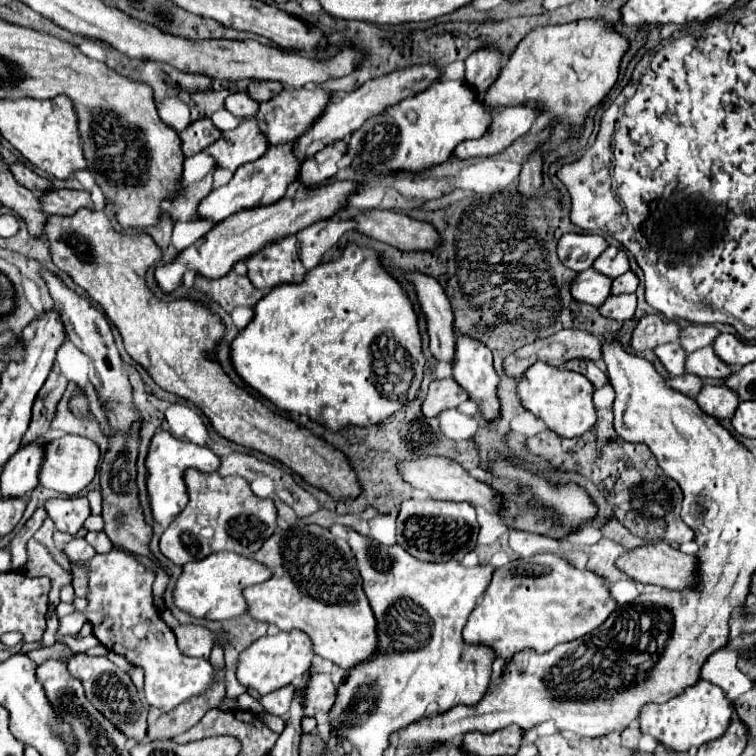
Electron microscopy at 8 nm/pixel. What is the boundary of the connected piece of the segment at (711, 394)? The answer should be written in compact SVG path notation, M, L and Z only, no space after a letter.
M705 385L695 397L695 401L707 415L719 421L731 419L739 405L739 397L735 395L735 391L727 389L725 385Z

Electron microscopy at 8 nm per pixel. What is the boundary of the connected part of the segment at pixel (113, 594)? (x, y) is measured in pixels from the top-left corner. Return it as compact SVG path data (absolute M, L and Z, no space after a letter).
M111 549L109 553L95 553L89 561L87 561L87 585L89 585L89 593L87 593L87 609L85 611L75 611L67 617L61 619L63 627L59 625L57 635L75 635L77 629L81 629L85 623L89 623L93 627L93 635L99 639L101 645L105 645L109 651L123 655L133 669L135 667L143 667L145 671L145 701L159 709L161 713L167 713L171 709L175 709L179 703L183 703L192 696L203 694L217 679L224 679L226 670L215 670L209 661L205 659L191 659L179 653L177 643L175 643L175 633L173 629L161 619L161 613L157 611L155 603L153 603L153 593L151 593L151 585L155 579L155 571L145 567L143 563L139 563L131 553L119 551L119 549Z

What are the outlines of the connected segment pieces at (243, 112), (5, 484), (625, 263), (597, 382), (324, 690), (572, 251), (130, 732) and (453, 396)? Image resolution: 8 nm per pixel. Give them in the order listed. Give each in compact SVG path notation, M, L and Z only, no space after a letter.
M233 93L225 101L225 109L231 111L239 121L243 121L243 119L255 117L255 113L259 109L259 103L253 101L247 93Z
M35 439L21 447L7 463L1 473L1 495L3 497L25 497L39 485L39 469L43 465L43 449L47 439Z
M609 247L607 253L603 253L603 257L599 257L599 261L595 261L593 267L599 273L615 279L615 277L619 277L619 275L623 275L623 273L629 271L629 259L627 259L625 251Z
M587 361L587 373L585 373L585 377L593 383L595 389L601 389L603 385L607 385L607 377L605 377L605 373L603 373L593 361Z
M311 673L305 689L303 689L303 713L315 715L317 711L329 711L335 703L335 685L331 675Z
M565 233L557 243L561 263L573 271L585 271L607 249L607 241L595 233Z
M73 655L67 661L67 669L73 677L77 677L85 687L85 697L103 713L111 723L123 731L127 739L135 739L137 743L145 739L147 735L147 713L149 707L141 701L133 681L125 671L121 671L117 665L113 665L107 657L89 657L89 655Z
M453 377L435 379L429 385L429 393L421 405L421 415L437 417L445 409L453 409L465 401L465 391L457 385Z

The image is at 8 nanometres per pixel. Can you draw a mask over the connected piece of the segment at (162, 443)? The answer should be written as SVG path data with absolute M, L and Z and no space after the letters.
M157 431L155 437L151 439L151 447L149 447L149 455L147 455L147 471L149 471L147 489L149 489L155 521L161 523L163 529L167 529L171 525L171 521L187 505L189 497L187 497L183 475L189 467L195 467L205 473L213 473L219 469L219 465L221 465L221 459L211 449L207 449L203 445L193 445L189 441L179 441L167 431Z

